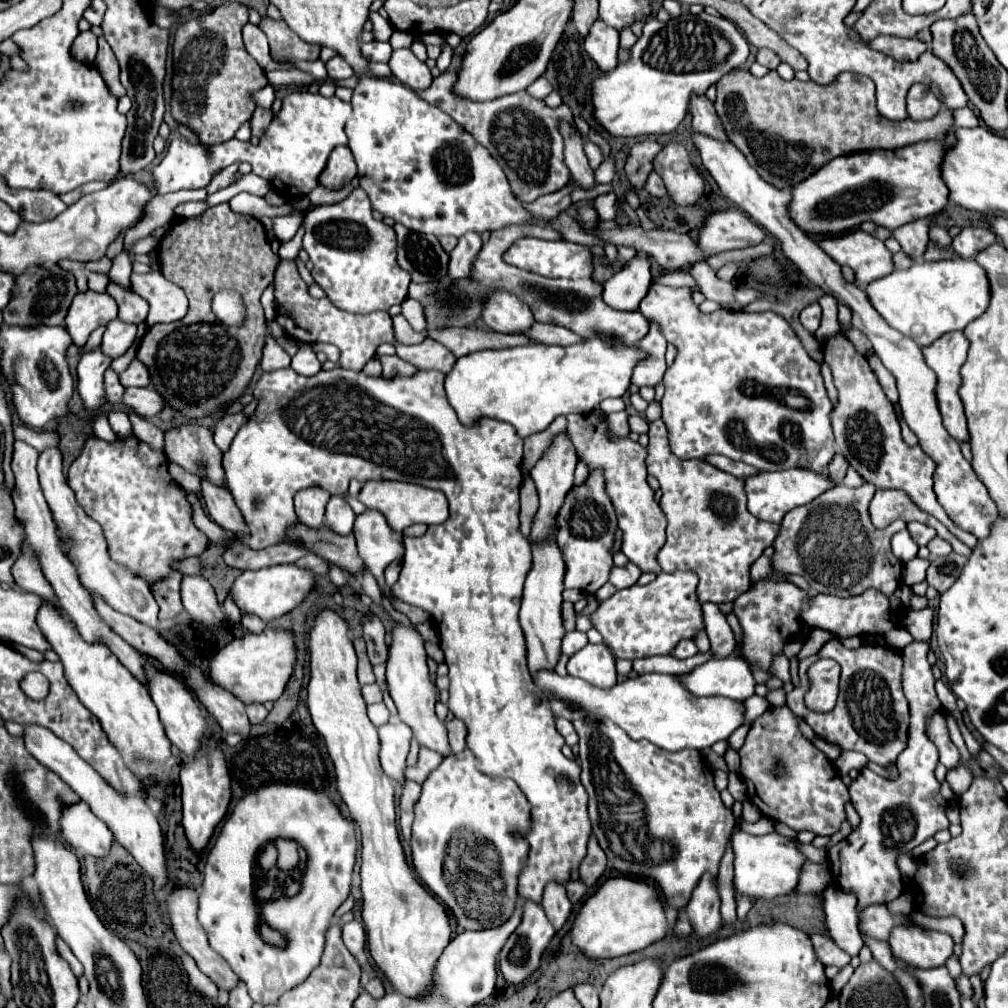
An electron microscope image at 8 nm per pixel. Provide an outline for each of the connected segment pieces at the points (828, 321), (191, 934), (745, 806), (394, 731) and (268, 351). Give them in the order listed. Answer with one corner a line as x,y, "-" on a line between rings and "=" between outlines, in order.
820,297
820,307
822,307
822,323
818,327
818,331
814,333
814,337
824,343
826,337
832,337
834,333
840,331
840,323
838,323
838,306
834,297
=
176,887
168,893
166,897
166,917
170,921
170,927
180,943
180,947
198,963
200,971
204,971
210,979
214,979
214,983
222,989
232,989
238,983
238,977
234,977
234,973
230,973
230,967
226,965
226,961
222,961
222,957
218,957
218,953
214,953
214,949
210,949
208,941
206,941
206,933
202,933
202,927
198,925
196,919
196,911
198,911
198,893
192,887
=
745,800
742,803
742,817
749,823
755,823
762,817
762,813
754,803
=
398,721
398,723
386,723
378,727
380,733
380,763
382,769
388,773
394,781
404,781
404,767
406,767
406,755
410,749
412,729
=
270,333
266,335
264,351
262,351
262,361
260,366
264,371
274,371
280,367
290,365
290,355
276,343
276,339

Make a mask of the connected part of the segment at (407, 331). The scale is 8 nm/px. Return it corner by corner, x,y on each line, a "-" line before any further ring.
396,315
396,317
392,317
392,319
394,319
394,335
396,335
396,341
398,341
398,343
414,345
414,343
420,343
420,341
426,339
424,333
412,331
412,327
408,325
408,321
406,321
402,315

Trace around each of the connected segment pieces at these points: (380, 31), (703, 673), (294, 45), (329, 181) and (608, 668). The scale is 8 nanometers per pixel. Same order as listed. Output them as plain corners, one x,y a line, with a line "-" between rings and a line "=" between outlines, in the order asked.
377,11
371,12
369,19
373,24
373,34
375,40
382,42
389,41
392,33
394,32
394,28
390,22
381,15
378,15
=
740,657
710,659
676,679
694,695
722,695
744,701
754,695
754,677
=
262,17
260,29
266,33
268,43
270,43
270,55
274,61
284,63
284,61
294,61
294,59
306,59
306,61
316,61
320,55
320,45
306,43
298,35
294,35
292,29
282,19
270,19
=
338,147
330,153
328,165
322,171
318,183
326,189
344,189
356,177
356,163
348,147
=
588,643
568,659
568,673
580,677
596,687
608,689
616,685
616,667
614,655
604,643

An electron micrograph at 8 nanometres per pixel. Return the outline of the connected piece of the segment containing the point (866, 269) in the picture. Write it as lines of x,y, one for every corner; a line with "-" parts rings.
852,231
840,237
820,241
820,247
840,265
852,267
858,285
868,285
894,271
892,253
886,245
862,231

